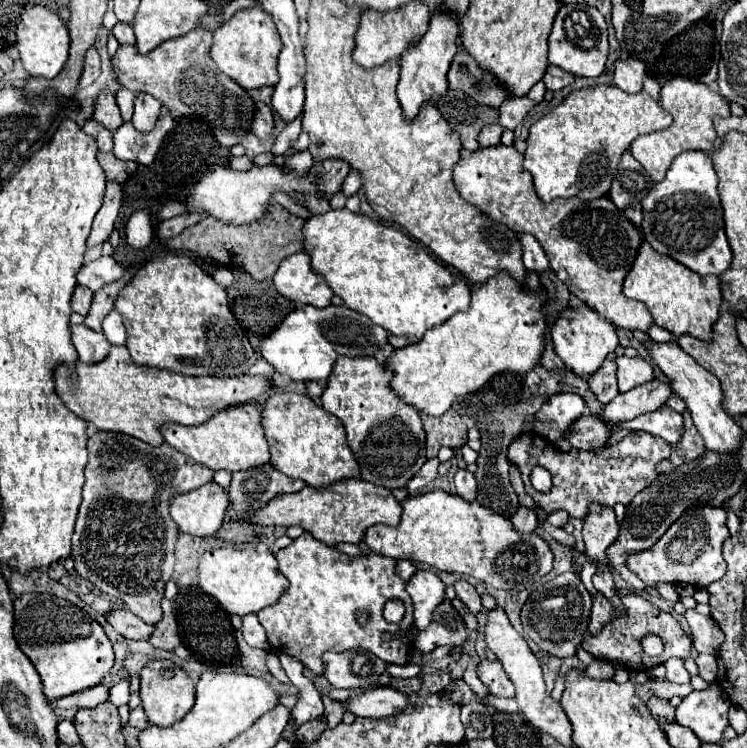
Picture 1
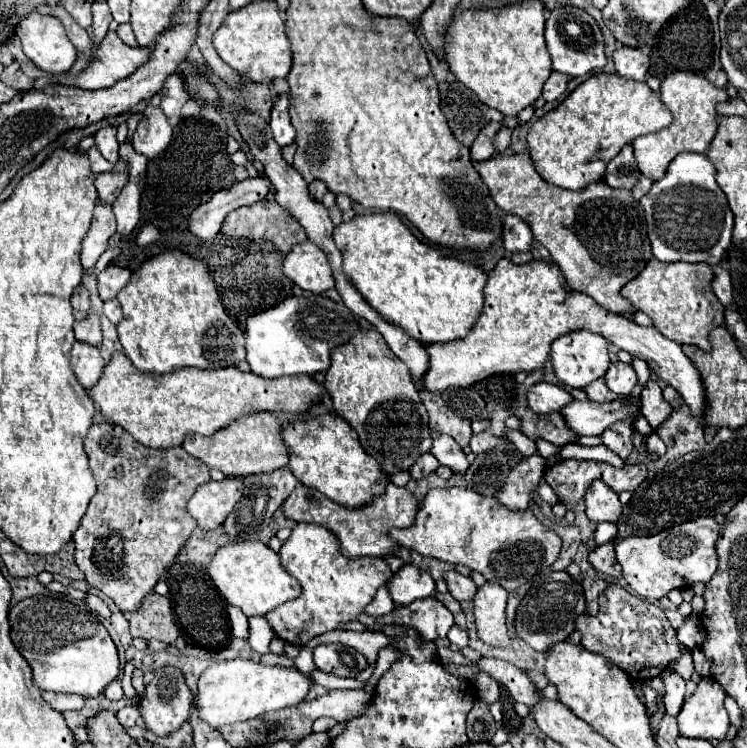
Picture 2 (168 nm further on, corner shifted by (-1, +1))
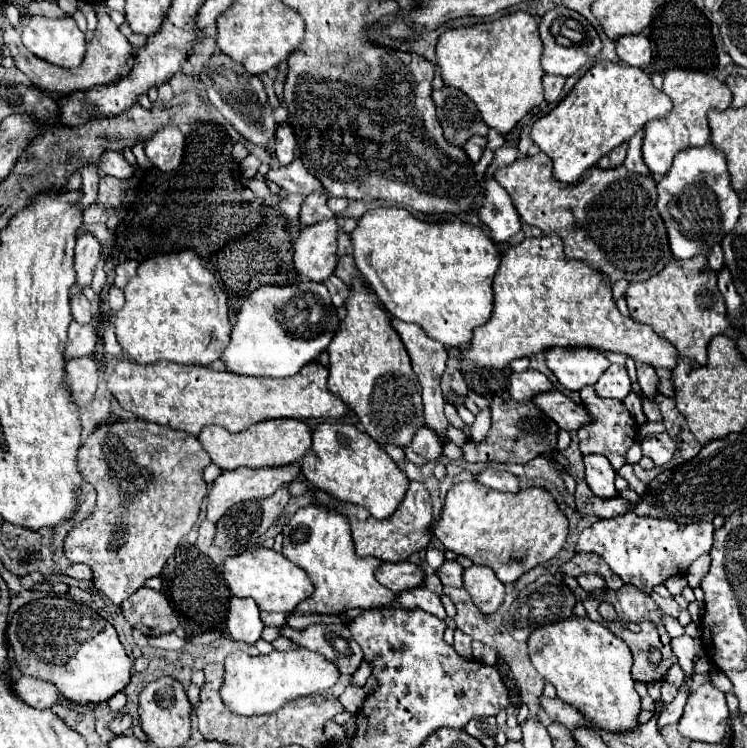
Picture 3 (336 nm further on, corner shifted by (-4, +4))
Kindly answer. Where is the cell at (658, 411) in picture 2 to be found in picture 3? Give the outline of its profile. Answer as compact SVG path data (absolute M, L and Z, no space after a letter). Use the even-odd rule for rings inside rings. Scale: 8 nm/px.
M635 361L637 365L637 381L643 389L643 393L653 399L655 393L657 393L657 373L655 373L655 367L649 367L649 363L639 363Z

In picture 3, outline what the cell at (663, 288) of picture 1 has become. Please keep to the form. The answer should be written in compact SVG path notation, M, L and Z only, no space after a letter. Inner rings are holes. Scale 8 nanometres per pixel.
M705 255L693 259L677 259L665 271L643 283L631 283L627 289L627 307L631 319L649 325L659 337L675 345L679 357L687 357L697 365L707 361L707 345L715 335L727 333L727 307L717 289L717 273L709 267Z

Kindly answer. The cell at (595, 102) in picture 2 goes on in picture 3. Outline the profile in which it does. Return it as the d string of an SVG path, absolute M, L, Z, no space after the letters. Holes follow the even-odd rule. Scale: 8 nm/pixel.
M599 61L599 65L593 65L551 113L535 121L531 139L553 159L553 177L557 181L577 183L583 171L593 167L601 155L629 141L645 123L665 117L671 107L671 99L655 89L643 69Z

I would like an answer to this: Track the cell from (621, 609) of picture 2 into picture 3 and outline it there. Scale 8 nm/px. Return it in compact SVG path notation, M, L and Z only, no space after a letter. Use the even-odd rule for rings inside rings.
M623 585L619 591L607 591L603 597L599 597L599 599L587 599L585 603L585 611L587 611L587 615L593 619L593 621L597 621L597 623L603 623L605 627L609 627L619 639L623 639L625 643L627 643L627 647L631 647L631 653L633 653L633 679L635 681L641 681L641 683L655 683L655 681L663 681L665 679L665 675L669 673L669 669L671 669L671 665L677 661L677 657L673 655L673 651L671 651L671 637L667 635L667 631L665 631L665 627L663 627L663 623L661 623L661 611L659 611L659 607L657 607L657 603L649 597L649 595L645 595L643 591L637 591L635 587L629 587L629 585ZM599 601L607 601L607 603L611 603L613 607L615 607L615 611L617 611L617 617L619 617L619 621L617 623L607 623L607 621L603 621L603 617L599 615ZM653 647L657 647L661 653L663 653L663 663L655 669L655 667L651 667L651 663L649 663L649 651L653 649Z

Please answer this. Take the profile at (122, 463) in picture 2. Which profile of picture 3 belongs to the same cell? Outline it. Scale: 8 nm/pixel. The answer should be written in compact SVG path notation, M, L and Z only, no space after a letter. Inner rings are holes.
M139 419L97 427L77 455L77 469L81 477L97 491L97 505L85 521L67 533L63 545L65 557L71 563L79 561L89 565L95 589L105 593L115 605L121 605L129 595L143 587L147 579L161 573L175 549L190 545L190 532L197 532L201 504L207 495L207 483L201 477L207 465L209 455L201 451L199 439L185 431Z

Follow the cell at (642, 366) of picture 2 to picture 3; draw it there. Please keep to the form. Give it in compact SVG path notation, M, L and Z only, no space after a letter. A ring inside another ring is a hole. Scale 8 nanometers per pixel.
M631 391L623 400L623 403L639 425L645 424L647 422L647 419L643 413L641 399L639 399L639 396L635 392Z

